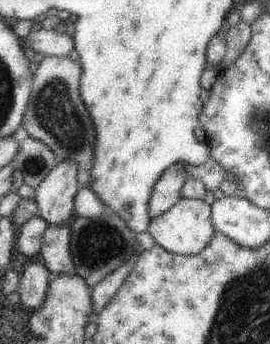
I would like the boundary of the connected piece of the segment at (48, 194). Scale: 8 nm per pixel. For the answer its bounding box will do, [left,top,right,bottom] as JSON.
[35,159,80,225]

